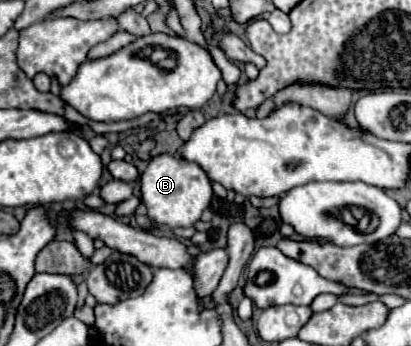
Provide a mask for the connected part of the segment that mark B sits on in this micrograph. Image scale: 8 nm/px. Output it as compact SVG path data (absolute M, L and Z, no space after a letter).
M160 153L150 159L146 171L140 175L140 195L148 215L156 223L166 223L170 227L192 227L210 205L212 185L200 165L172 153Z

